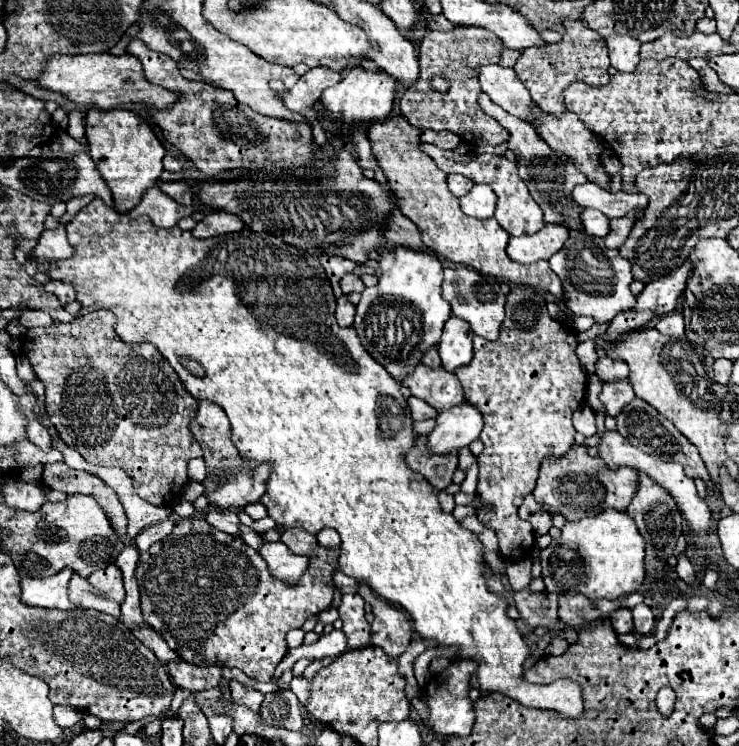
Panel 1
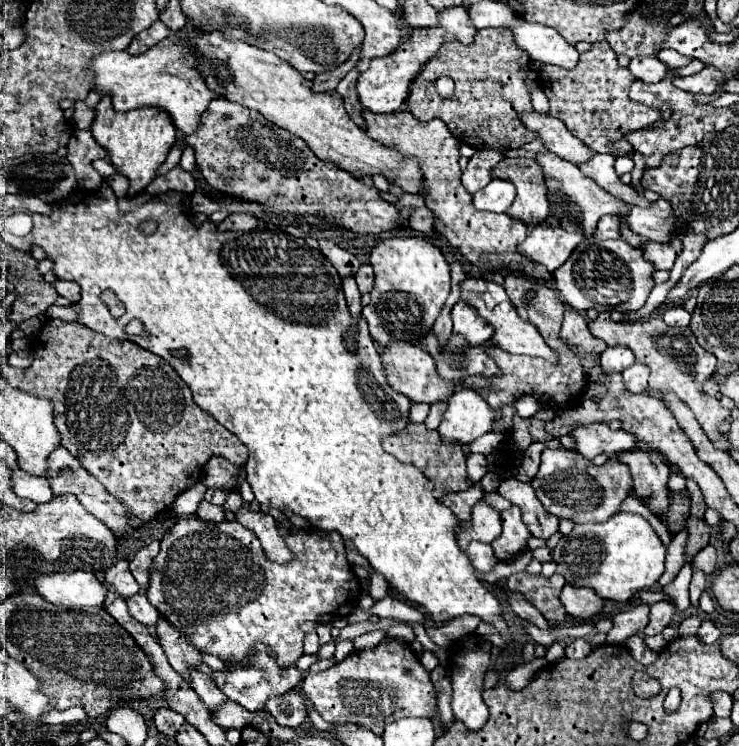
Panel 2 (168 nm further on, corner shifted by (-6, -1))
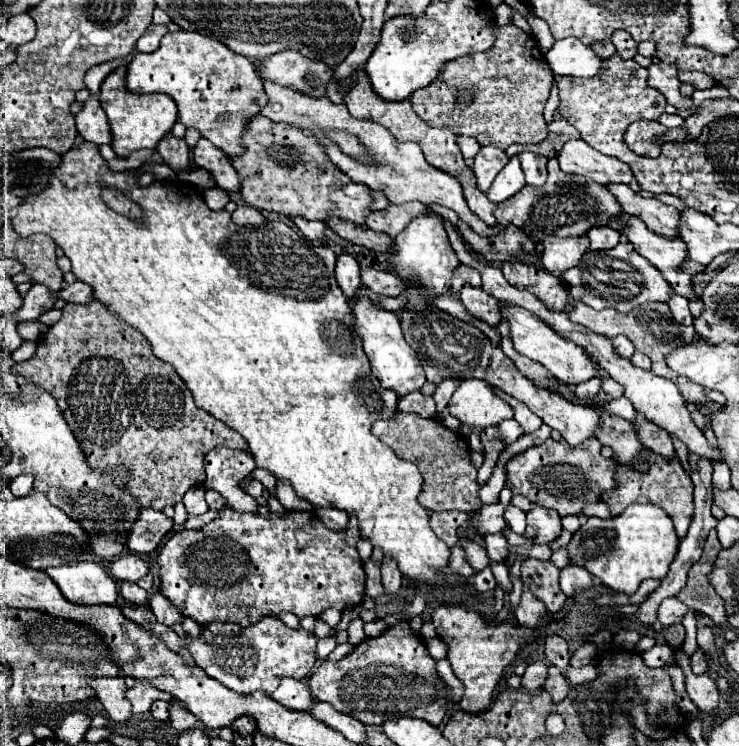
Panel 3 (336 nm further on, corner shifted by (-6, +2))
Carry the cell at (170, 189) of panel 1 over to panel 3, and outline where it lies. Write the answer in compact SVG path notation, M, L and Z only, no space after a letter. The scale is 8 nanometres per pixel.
M168 132L168 136L164 136L158 142L156 150L160 152L164 162L172 170L188 170L190 168L190 150L188 150L184 138L176 138L172 132Z

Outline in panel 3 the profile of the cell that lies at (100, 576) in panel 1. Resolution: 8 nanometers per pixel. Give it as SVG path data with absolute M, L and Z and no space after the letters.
M128 554L128 556L120 556L112 562L110 566L110 574L118 580L132 580L138 582L140 578L144 578L150 572L150 566L136 554Z

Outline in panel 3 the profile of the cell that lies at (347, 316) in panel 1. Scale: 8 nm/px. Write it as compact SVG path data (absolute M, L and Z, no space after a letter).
M340 254L336 260L336 280L342 288L342 292L352 298L362 288L360 284L360 266L350 254Z

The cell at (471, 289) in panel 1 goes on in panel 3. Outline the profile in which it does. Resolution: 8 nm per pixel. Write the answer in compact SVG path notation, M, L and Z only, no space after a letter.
M508 306L502 308L502 316L508 320L510 324L510 336L512 336L512 342L514 342L514 348L516 352L524 354L526 358L534 360L534 362L540 362L544 368L548 368L552 372L554 378L558 378L560 382L564 384L570 384L570 386L576 386L590 378L600 378L602 380L602 392L608 396L608 398L620 398L624 394L624 388L620 384L616 384L606 372L598 372L598 366L594 363L586 353L586 350L582 346L576 346L572 340L564 340L560 338L552 328L548 328L536 314L532 314L530 310L526 308L520 308L520 306Z

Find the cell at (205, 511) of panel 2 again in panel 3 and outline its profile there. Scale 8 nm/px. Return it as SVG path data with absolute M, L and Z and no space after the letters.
M198 484L198 486L192 486L184 494L184 506L186 506L188 514L206 514L208 512L208 504L204 500L204 492L206 492L206 488L202 484Z

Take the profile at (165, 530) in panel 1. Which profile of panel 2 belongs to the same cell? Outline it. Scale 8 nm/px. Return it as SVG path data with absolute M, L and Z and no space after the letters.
M150 539L146 545L142 545L136 551L134 559L130 561L130 571L142 589L148 587L148 567L152 559L158 555L158 547L160 547L160 539Z

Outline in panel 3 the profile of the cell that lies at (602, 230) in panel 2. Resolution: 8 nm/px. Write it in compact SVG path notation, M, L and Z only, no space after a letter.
M592 228L588 232L590 238L590 250L610 250L620 242L620 232L614 228Z

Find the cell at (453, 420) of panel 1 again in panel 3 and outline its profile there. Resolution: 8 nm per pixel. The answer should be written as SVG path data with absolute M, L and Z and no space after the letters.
M476 378L462 380L448 410L462 424L472 426L474 432L482 432L486 426L496 426L514 416L512 406L508 406L490 384Z

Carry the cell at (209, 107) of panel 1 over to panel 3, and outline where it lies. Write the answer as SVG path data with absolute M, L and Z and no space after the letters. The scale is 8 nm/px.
M254 116L248 132L242 136L246 152L232 158L242 182L242 198L258 210L270 210L284 216L304 216L308 220L326 220L328 216L364 224L370 214L370 188L350 180L330 162L324 146L314 134L284 122L272 122L266 116Z

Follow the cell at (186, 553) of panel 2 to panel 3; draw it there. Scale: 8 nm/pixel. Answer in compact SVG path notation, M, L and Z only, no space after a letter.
M228 506L222 508L222 512L218 514L218 518L214 518L210 524L206 524L200 530L180 530L176 534L172 534L172 538L166 542L166 546L162 548L160 556L158 556L158 566L160 566L160 590L172 600L172 604L184 614L194 618L198 624L210 624L210 622L218 622L218 620L228 620L228 622L240 622L240 624L256 624L258 620L262 620L264 616L276 616L280 610L290 610L292 614L296 614L298 618L304 616L318 616L322 610L326 608L338 608L348 610L348 608L356 608L362 598L364 598L364 590L366 590L366 574L362 568L362 560L356 552L356 542L360 540L360 530L358 530L358 520L354 516L350 516L350 522L344 530L334 532L330 528L326 528L326 524L316 516L316 512L286 512L282 516L278 514L268 514L268 516L260 516L260 514L242 514L236 512Z

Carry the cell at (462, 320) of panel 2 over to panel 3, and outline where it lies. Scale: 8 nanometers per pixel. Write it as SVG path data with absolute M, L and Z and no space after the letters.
M464 284L462 292L460 292L460 300L472 316L480 318L482 322L486 322L490 326L498 326L498 322L500 322L500 302L494 296L490 296L482 288L474 288L470 284Z

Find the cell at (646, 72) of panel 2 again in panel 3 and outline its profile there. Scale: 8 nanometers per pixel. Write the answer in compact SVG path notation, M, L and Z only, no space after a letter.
M658 62L658 64L652 64L648 68L648 72L650 72L648 84L652 88L660 90L666 96L668 104L672 104L678 110L690 110L692 108L692 98L680 94L682 82L678 80L678 68L674 64Z

